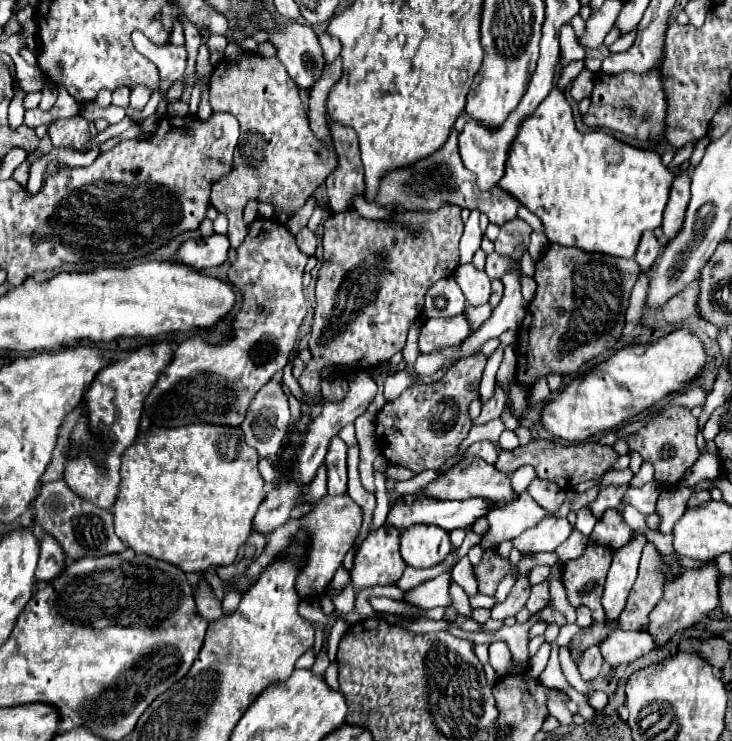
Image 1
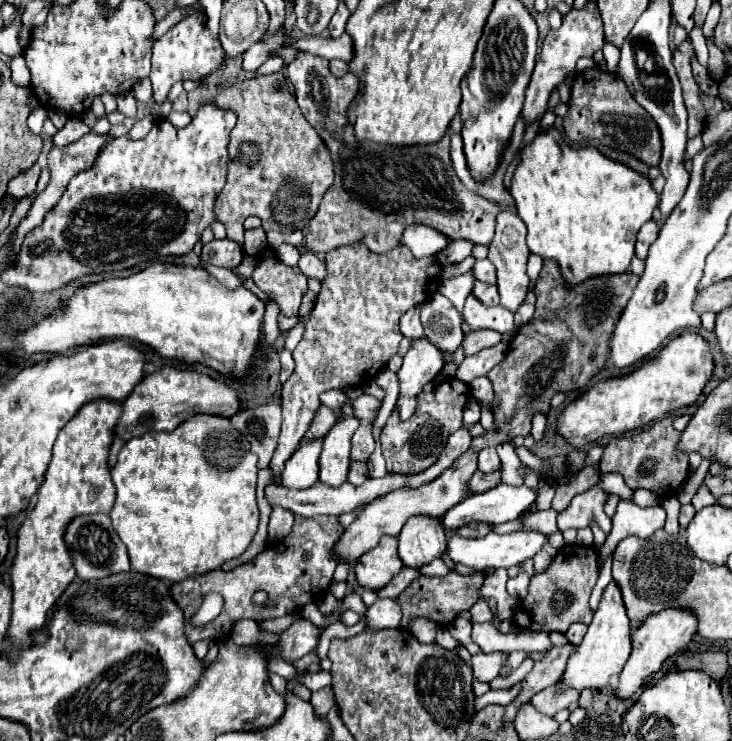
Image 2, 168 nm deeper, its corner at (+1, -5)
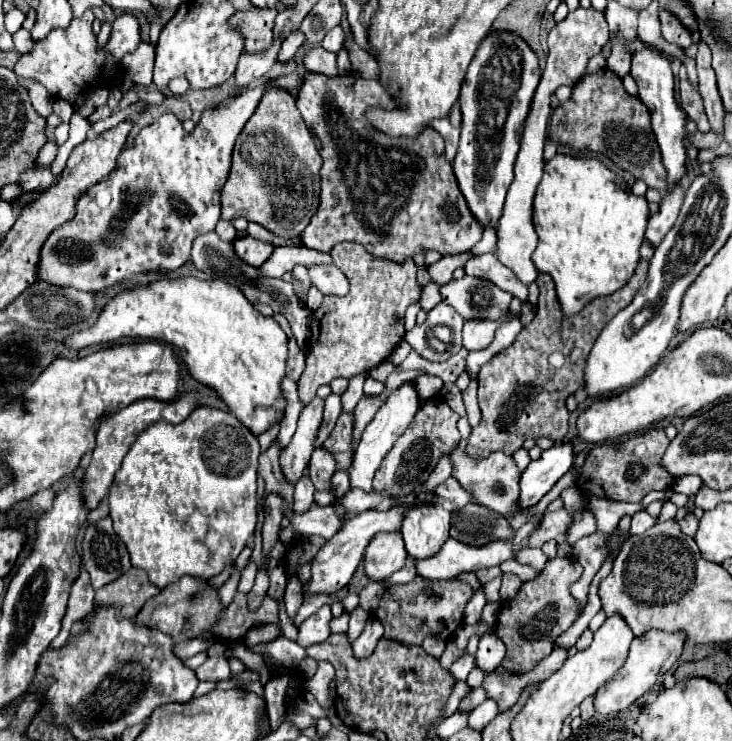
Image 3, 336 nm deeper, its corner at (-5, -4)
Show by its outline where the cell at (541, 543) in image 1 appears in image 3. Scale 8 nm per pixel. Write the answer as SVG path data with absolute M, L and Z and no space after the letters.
M448 539L442 549L428 559L414 559L416 575L424 579L456 579L460 573L480 571L484 567L500 565L514 557L510 541L494 541L484 547L462 545Z

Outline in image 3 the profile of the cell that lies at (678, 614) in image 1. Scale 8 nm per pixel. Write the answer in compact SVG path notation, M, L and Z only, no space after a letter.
M650 631L642 637L636 637L630 643L628 657L626 657L622 669L618 669L618 673L596 691L596 695L594 695L596 713L608 715L608 713L624 711L628 705L632 705L636 699L640 699L646 691L650 691L652 685L656 683L656 679L678 661L684 641L686 639L680 633L674 635L674 633L658 633L658 631Z

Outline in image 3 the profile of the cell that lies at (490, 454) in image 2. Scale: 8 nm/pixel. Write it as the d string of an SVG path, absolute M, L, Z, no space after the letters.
M456 451L450 457L452 463L452 477L456 477L456 481L462 485L462 489L470 491L472 499L478 501L478 505L484 505L492 511L496 511L502 517L510 517L520 513L522 509L518 507L518 497L520 497L520 475L522 471L518 469L518 465L514 463L514 459L502 451L494 451L484 459L474 459L464 451Z

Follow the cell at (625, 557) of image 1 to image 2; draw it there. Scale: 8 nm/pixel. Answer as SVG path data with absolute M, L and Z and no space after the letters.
M610 582L604 588L604 594L600 598L600 604L594 612L594 620L588 626L588 632L578 646L576 654L568 660L566 674L562 678L562 684L572 688L606 688L612 674L620 674L626 660L630 658L632 642L630 642L630 620L626 616L626 606L622 600L620 586L616 582Z

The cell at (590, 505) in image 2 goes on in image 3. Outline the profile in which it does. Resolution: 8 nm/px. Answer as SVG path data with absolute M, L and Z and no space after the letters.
M564 509L554 511L554 513L546 513L542 523L538 525L538 529L534 529L528 535L528 543L524 547L542 547L550 539L560 539L566 531L568 521L570 521L570 517Z

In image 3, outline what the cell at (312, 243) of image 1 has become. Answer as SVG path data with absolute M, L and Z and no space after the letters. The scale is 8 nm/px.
M314 265L314 267L310 267L310 279L312 279L314 287L320 289L322 295L344 297L348 293L348 281L338 267Z

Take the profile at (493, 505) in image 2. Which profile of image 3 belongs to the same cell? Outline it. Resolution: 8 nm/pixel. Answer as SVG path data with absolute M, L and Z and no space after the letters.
M560 443L552 449L542 451L538 461L532 461L520 479L520 505L528 509L536 505L554 485L556 481L568 473L574 463L574 447L572 443Z

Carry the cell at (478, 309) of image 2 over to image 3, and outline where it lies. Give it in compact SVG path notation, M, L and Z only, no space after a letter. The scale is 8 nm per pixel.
M510 313L500 321L466 321L462 331L462 347L470 353L486 349L492 343L494 331L498 329L498 325L506 321L510 321Z

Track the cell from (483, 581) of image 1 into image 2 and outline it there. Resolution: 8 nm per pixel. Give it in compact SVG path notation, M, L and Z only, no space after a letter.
M450 572L448 576L442 576L442 578L430 578L430 576L420 576L418 580L414 580L406 592L400 594L400 604L402 604L402 622L400 622L400 628L408 628L408 622L416 616L424 616L424 618L430 618L434 622L438 622L440 626L448 626L452 620L454 620L454 614L462 612L462 610L468 610L472 604L476 604L480 600L480 594L478 590L482 588L484 584L484 574L482 572L476 572L476 574L468 574L468 576L462 576L458 572Z

